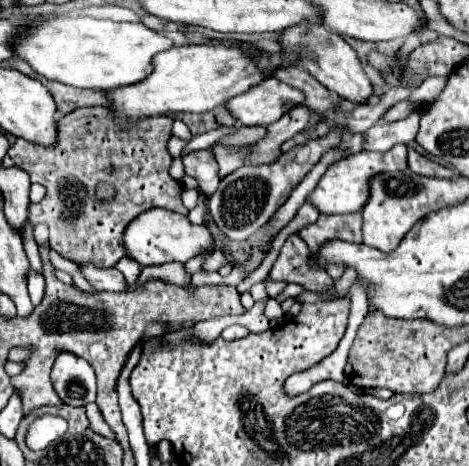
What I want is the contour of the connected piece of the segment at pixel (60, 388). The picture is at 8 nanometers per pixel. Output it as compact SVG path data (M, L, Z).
M58 354L52 366L52 384L60 400L68 406L86 406L96 400L94 370L86 360L74 354Z

